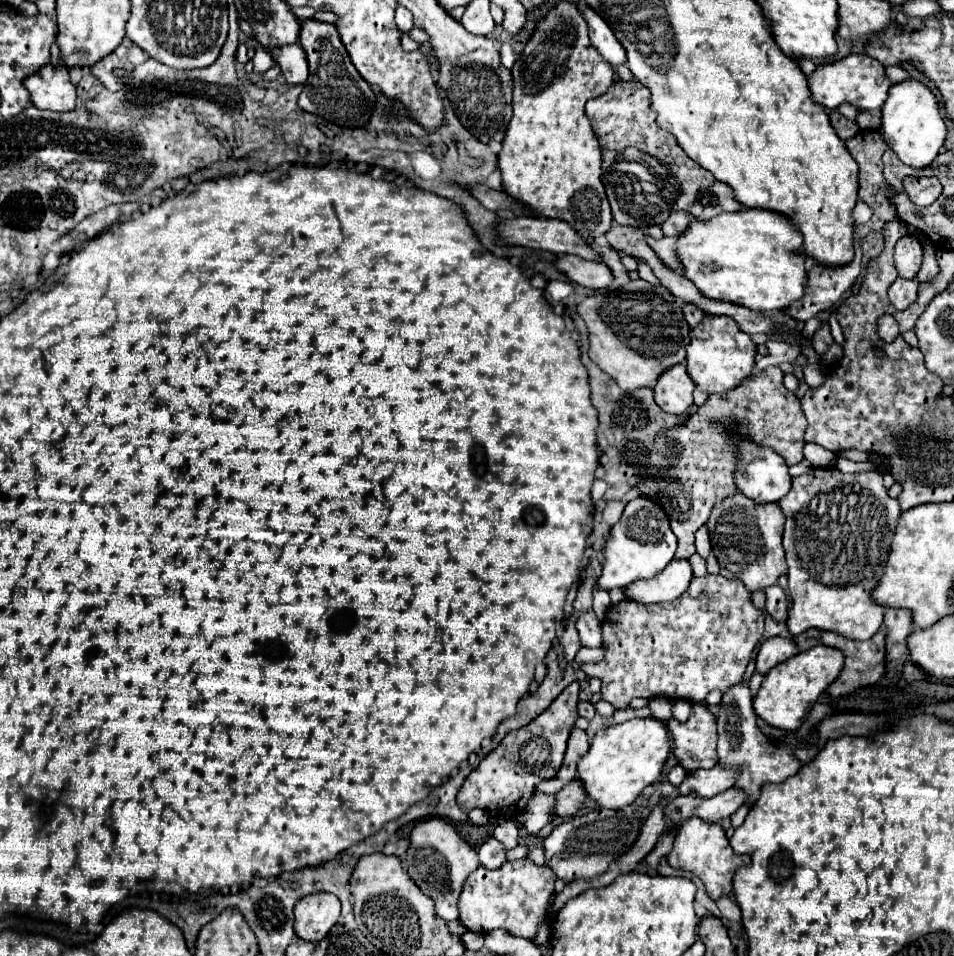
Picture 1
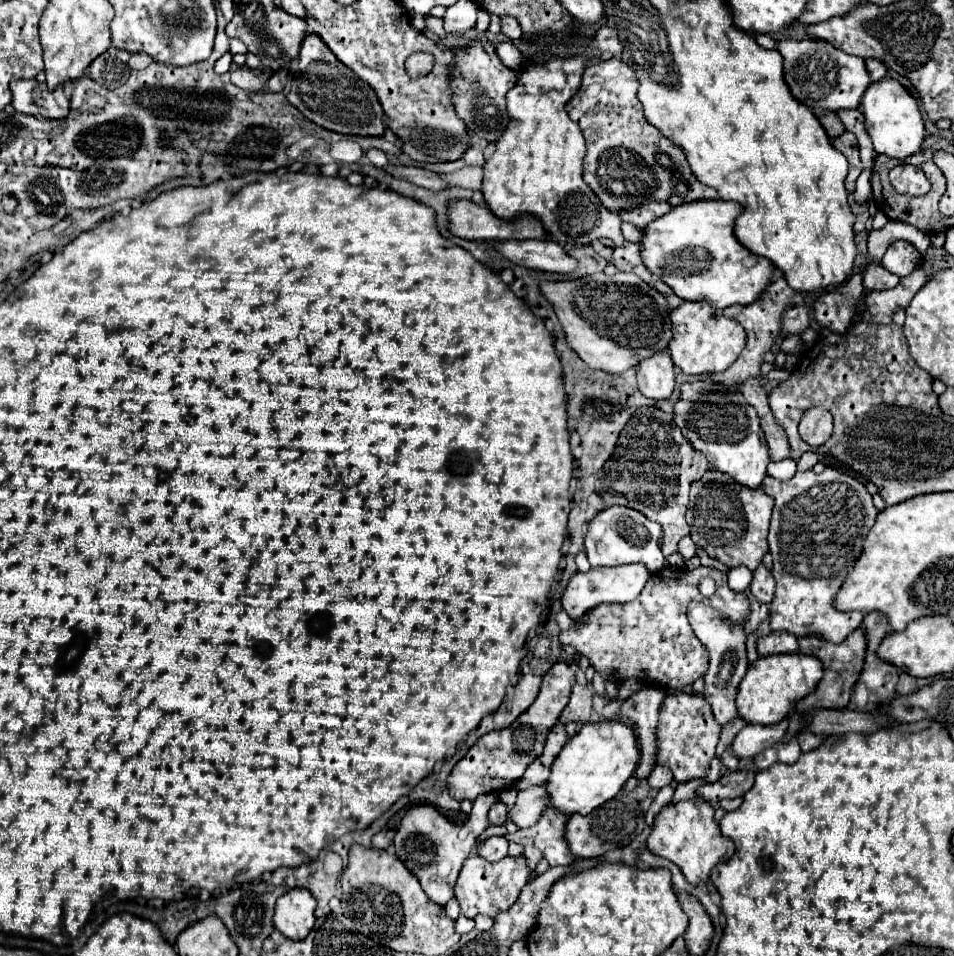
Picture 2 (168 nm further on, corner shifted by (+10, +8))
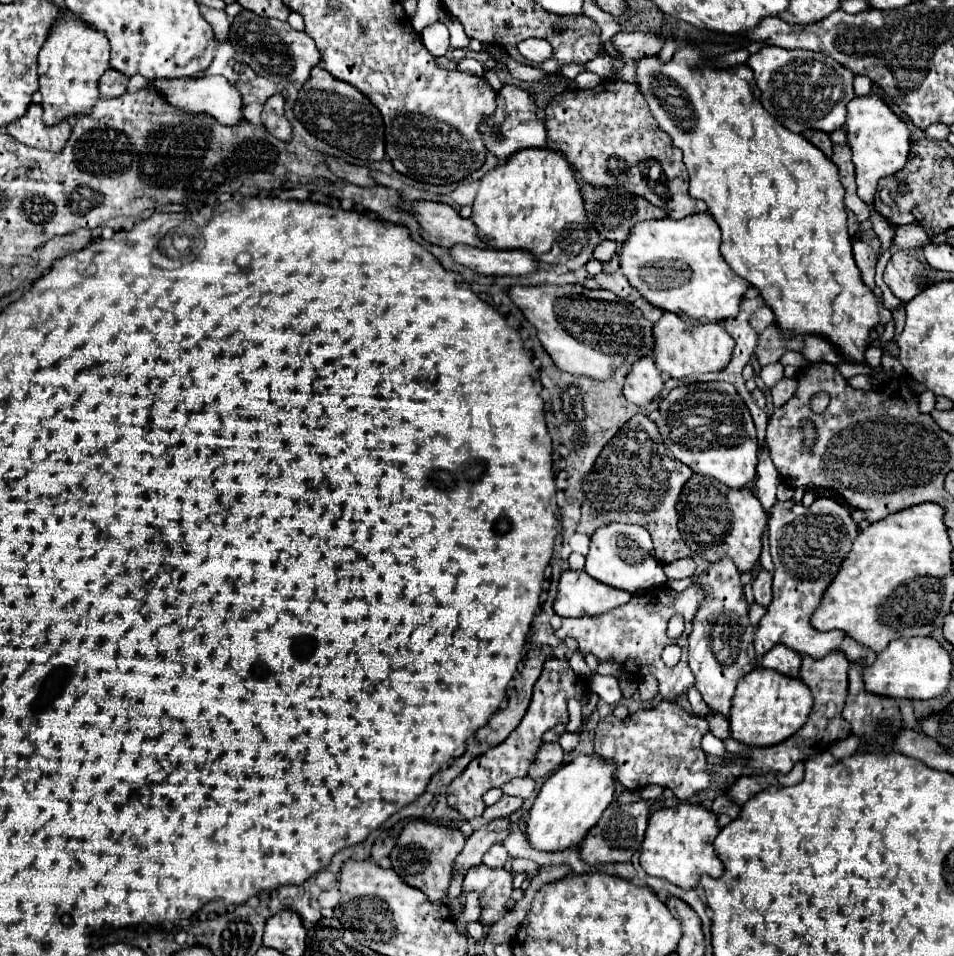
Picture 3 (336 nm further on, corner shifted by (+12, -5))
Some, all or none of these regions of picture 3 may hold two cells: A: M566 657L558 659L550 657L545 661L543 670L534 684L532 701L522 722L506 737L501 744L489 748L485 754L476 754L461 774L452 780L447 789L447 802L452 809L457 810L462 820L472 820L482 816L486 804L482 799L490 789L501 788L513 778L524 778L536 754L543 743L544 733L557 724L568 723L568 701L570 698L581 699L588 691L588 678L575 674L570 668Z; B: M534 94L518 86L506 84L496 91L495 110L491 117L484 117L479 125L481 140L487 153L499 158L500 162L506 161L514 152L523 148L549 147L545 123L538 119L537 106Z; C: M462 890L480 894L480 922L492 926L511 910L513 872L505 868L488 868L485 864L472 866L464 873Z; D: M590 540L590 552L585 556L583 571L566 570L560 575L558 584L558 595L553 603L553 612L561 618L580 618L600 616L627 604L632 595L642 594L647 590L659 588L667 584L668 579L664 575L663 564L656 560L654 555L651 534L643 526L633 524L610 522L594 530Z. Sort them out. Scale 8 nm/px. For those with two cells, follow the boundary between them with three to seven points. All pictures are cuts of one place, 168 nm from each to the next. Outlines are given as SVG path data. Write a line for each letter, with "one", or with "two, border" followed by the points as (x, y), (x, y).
A: one
B: one
C: one
D: two, border (583, 571), (604, 583), (625, 589), (631, 595)

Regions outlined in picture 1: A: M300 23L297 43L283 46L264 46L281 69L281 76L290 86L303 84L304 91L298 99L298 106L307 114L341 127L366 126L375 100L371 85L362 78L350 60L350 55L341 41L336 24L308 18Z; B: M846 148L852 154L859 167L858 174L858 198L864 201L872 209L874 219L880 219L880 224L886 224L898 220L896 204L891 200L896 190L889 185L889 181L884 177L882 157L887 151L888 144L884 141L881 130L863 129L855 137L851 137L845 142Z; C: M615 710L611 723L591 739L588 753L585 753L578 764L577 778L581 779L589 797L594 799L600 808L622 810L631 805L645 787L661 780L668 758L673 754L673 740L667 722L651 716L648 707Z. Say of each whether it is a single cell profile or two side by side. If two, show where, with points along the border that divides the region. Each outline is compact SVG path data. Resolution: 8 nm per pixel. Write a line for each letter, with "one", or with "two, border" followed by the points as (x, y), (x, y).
A: two, border (298, 41), (305, 52), (308, 65), (308, 76), (303, 84)
B: one
C: two, border (650, 716), (632, 717), (623, 722), (611, 723)

